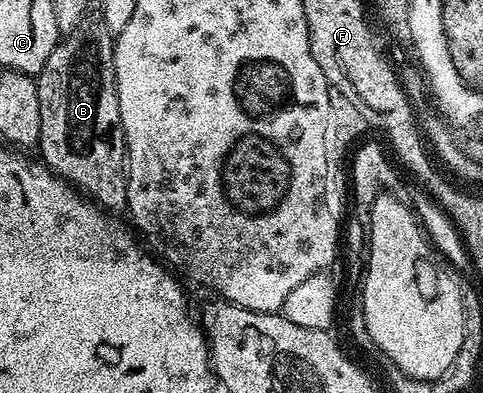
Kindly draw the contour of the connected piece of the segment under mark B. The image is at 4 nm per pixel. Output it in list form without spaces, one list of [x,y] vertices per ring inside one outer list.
[[[102,22],[84,23],[60,39],[58,46],[49,54],[45,66],[37,77],[41,102],[41,134],[37,145],[42,163],[60,180],[67,181],[88,200],[94,200],[100,208],[111,214],[123,212],[127,206],[127,143],[121,126],[121,110],[117,106],[115,89],[115,46],[112,33]]]

